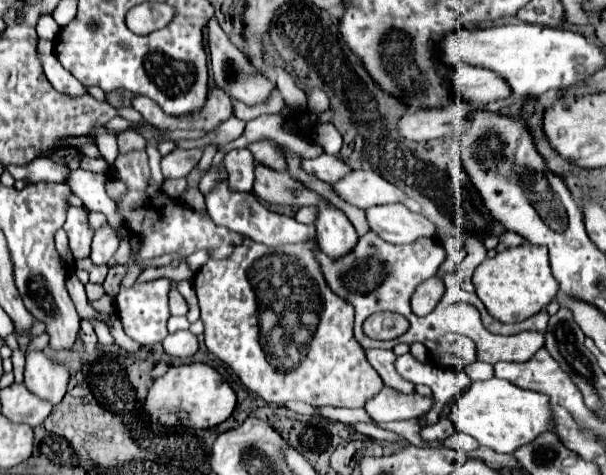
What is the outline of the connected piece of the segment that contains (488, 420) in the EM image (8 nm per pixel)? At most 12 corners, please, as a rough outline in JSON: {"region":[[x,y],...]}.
{"region":[[495,377],[457,397],[457,431],[513,453],[551,431],[545,395]]}

